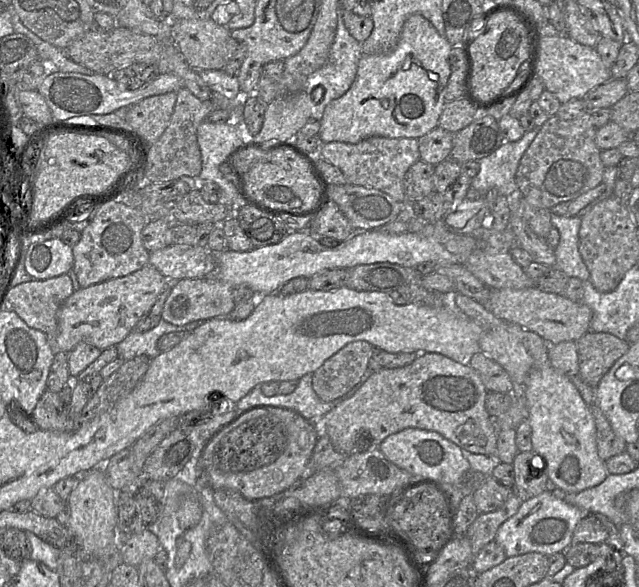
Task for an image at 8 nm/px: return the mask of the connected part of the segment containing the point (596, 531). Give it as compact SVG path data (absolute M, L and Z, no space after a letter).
M599 513L585 515L573 532L571 545L578 543L600 544L613 535L619 535L618 527L606 516Z

